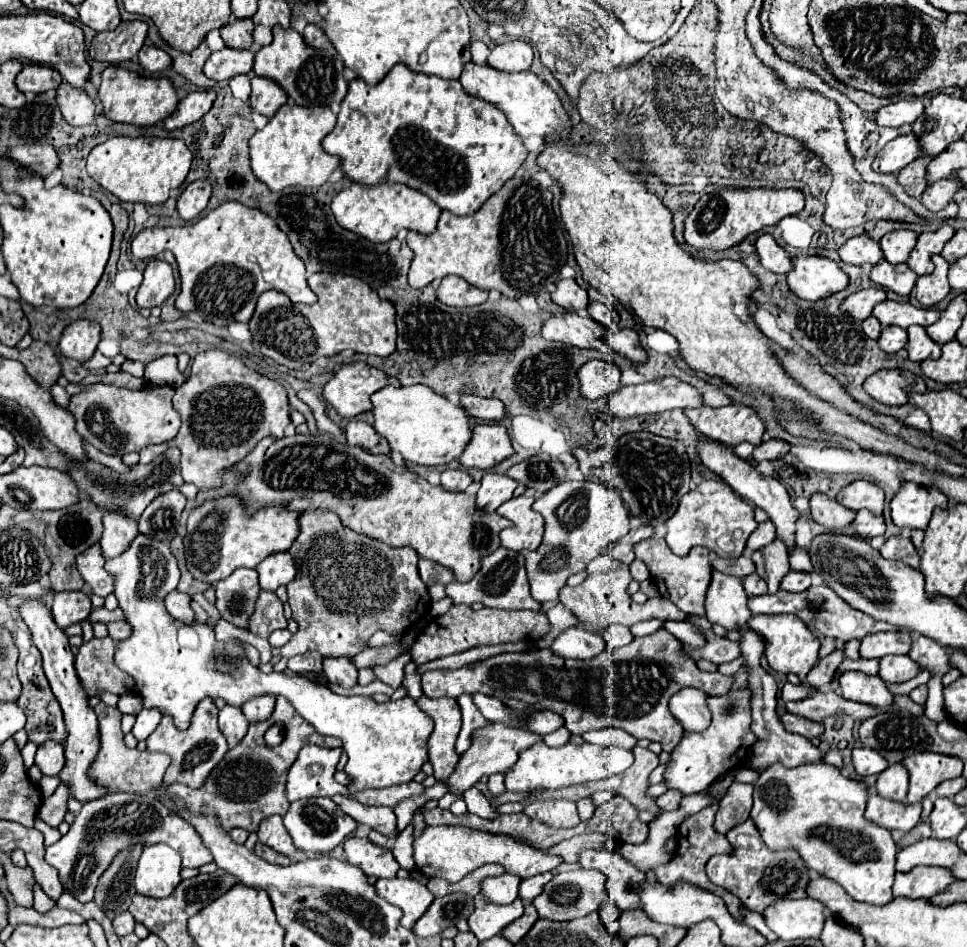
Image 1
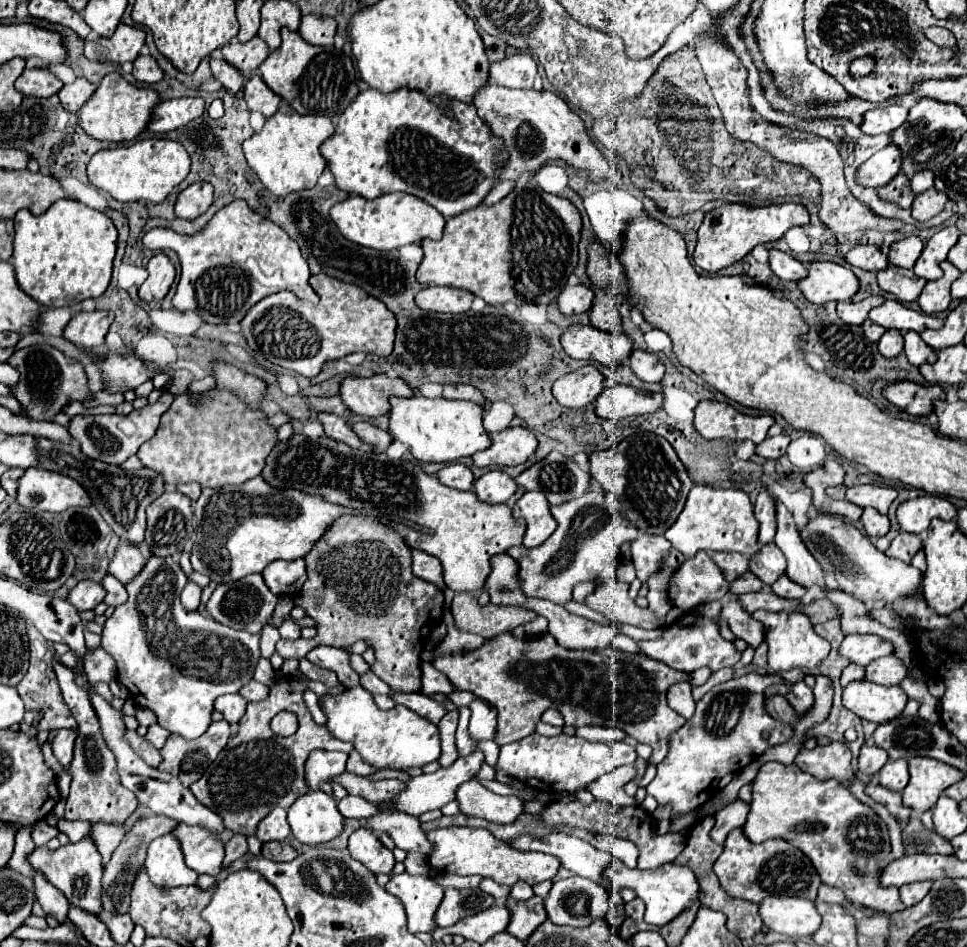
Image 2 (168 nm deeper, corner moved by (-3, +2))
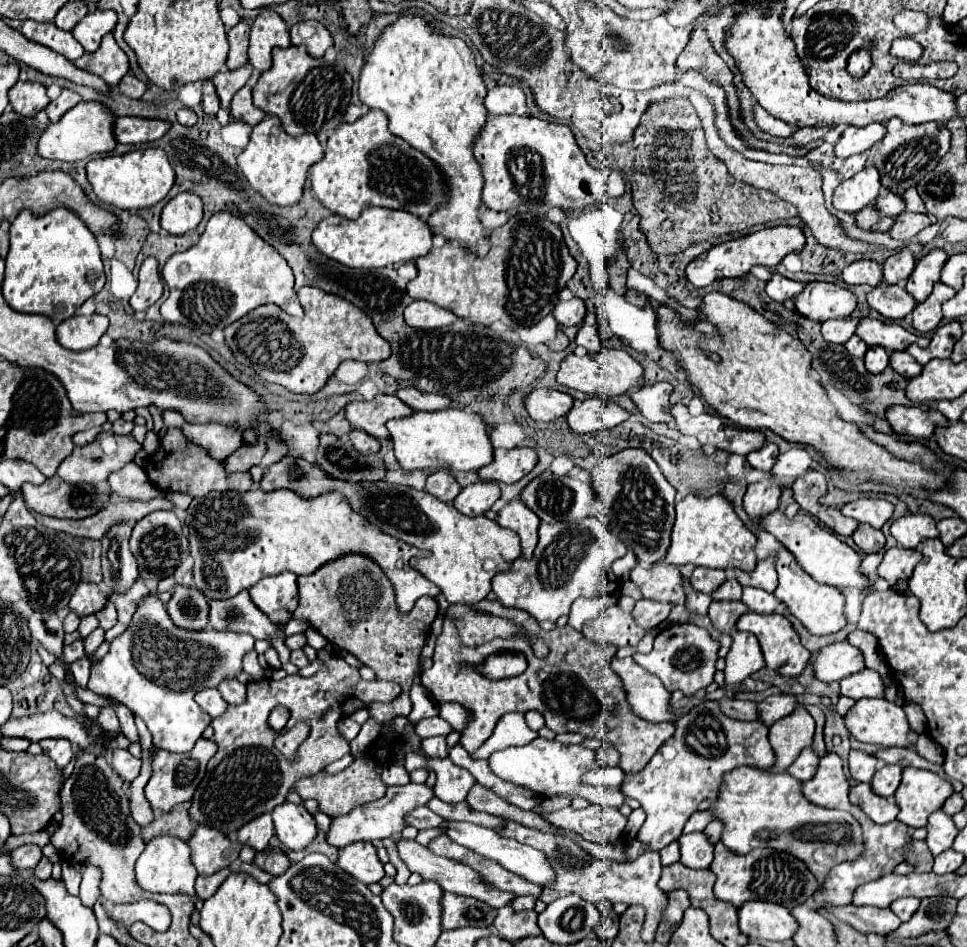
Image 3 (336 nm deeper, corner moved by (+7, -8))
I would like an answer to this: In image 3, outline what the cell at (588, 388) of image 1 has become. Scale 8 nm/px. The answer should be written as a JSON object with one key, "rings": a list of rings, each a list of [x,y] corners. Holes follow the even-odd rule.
{"rings":[[[549,388],[533,390],[525,398],[525,408],[535,422],[553,422],[565,416],[565,412],[569,412],[571,406],[573,406],[573,398],[569,394]]]}

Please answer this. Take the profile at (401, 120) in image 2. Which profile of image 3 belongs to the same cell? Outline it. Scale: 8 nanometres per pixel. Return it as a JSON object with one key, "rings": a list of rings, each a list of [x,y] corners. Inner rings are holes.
{"rings":[[[369,110],[357,122],[337,126],[327,140],[323,160],[309,168],[309,178],[317,200],[333,214],[349,220],[357,218],[369,206],[429,216],[445,200],[437,166],[423,152],[393,136],[387,128],[387,116],[381,110]]]}

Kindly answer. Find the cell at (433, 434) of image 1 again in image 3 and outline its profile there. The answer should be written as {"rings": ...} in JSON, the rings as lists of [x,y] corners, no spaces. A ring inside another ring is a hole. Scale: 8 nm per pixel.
{"rings":[[[445,408],[445,410],[437,410],[437,412],[413,412],[413,416],[409,416],[409,418],[389,420],[387,428],[393,436],[395,456],[403,470],[435,468],[435,470],[463,470],[463,472],[473,470],[473,472],[477,472],[479,468],[493,462],[493,446],[491,446],[489,434],[485,430],[485,420],[475,412],[465,412],[459,408]]]}

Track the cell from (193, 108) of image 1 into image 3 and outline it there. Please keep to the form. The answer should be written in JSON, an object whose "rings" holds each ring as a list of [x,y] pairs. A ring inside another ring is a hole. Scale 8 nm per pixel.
{"rings":[[[115,118],[113,134],[119,144],[145,144],[159,140],[167,130],[169,122],[165,120],[145,120],[145,118]]]}

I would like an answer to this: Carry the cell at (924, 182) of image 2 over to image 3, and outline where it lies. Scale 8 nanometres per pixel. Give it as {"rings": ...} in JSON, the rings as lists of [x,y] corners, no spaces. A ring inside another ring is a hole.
{"rings":[[[891,192],[885,194],[885,196],[879,196],[873,202],[873,206],[877,208],[877,212],[881,212],[885,216],[891,216],[891,218],[905,212],[905,200],[901,196],[897,196],[897,194],[891,194]]]}

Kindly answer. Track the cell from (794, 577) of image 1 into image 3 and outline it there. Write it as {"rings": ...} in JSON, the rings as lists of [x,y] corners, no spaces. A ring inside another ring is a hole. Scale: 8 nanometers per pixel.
{"rings":[[[743,588],[741,602],[747,604],[747,608],[757,614],[771,614],[775,610],[775,606],[779,604],[779,600],[773,594],[763,592],[759,588]]]}

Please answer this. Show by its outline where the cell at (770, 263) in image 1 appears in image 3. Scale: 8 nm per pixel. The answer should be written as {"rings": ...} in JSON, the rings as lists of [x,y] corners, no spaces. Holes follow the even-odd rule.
{"rings":[[[773,274],[773,278],[767,282],[765,292],[767,292],[767,296],[773,298],[775,302],[783,304],[785,300],[791,300],[791,298],[799,296],[799,294],[803,292],[803,288],[805,288],[805,286],[803,286],[801,282],[789,280],[789,278],[781,276],[781,274]]]}

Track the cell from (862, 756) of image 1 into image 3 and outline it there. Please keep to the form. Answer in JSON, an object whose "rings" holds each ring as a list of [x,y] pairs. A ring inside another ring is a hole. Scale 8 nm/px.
{"rings":[[[863,750],[849,752],[849,772],[857,782],[871,782],[875,774],[875,764],[877,764],[877,758]]]}

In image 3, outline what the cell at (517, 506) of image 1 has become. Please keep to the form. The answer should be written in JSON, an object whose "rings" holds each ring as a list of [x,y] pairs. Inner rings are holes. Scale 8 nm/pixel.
{"rings":[[[511,500],[509,504],[505,504],[499,510],[497,524],[501,528],[513,530],[519,536],[525,558],[533,556],[533,550],[535,550],[537,540],[539,540],[539,536],[537,536],[539,518],[537,518],[537,514],[533,510],[529,510],[521,500]]]}

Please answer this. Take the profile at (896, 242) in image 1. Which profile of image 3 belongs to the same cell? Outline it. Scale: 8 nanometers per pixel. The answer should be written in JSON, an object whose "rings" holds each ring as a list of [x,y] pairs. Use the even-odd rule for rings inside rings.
{"rings":[[[903,248],[885,260],[885,264],[883,264],[885,282],[887,284],[903,284],[911,276],[913,268],[915,268],[915,258],[907,248]]]}

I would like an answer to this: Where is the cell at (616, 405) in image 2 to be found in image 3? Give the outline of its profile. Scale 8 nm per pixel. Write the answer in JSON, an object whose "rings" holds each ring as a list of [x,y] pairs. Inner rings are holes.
{"rings":[[[587,398],[583,402],[575,402],[565,418],[573,432],[591,434],[625,422],[629,418],[629,412],[619,408],[615,402],[601,398]]]}

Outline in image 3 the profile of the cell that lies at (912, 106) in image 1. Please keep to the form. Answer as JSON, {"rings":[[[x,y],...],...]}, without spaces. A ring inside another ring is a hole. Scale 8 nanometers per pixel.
{"rings":[[[869,124],[863,128],[849,126],[841,134],[839,142],[835,144],[835,154],[839,158],[849,158],[853,154],[861,154],[869,150],[875,142],[879,142],[885,136],[885,126],[883,124]]]}

